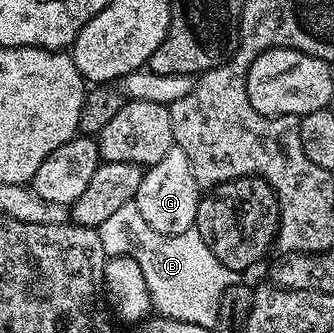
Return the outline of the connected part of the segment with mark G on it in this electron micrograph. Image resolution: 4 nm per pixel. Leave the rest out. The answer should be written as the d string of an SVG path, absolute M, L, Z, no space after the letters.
M174 145L162 159L155 161L155 165L144 168L135 202L139 213L143 213L143 221L147 221L155 233L174 235L194 230L202 194L202 188L195 181L191 161L187 161L187 153Z

